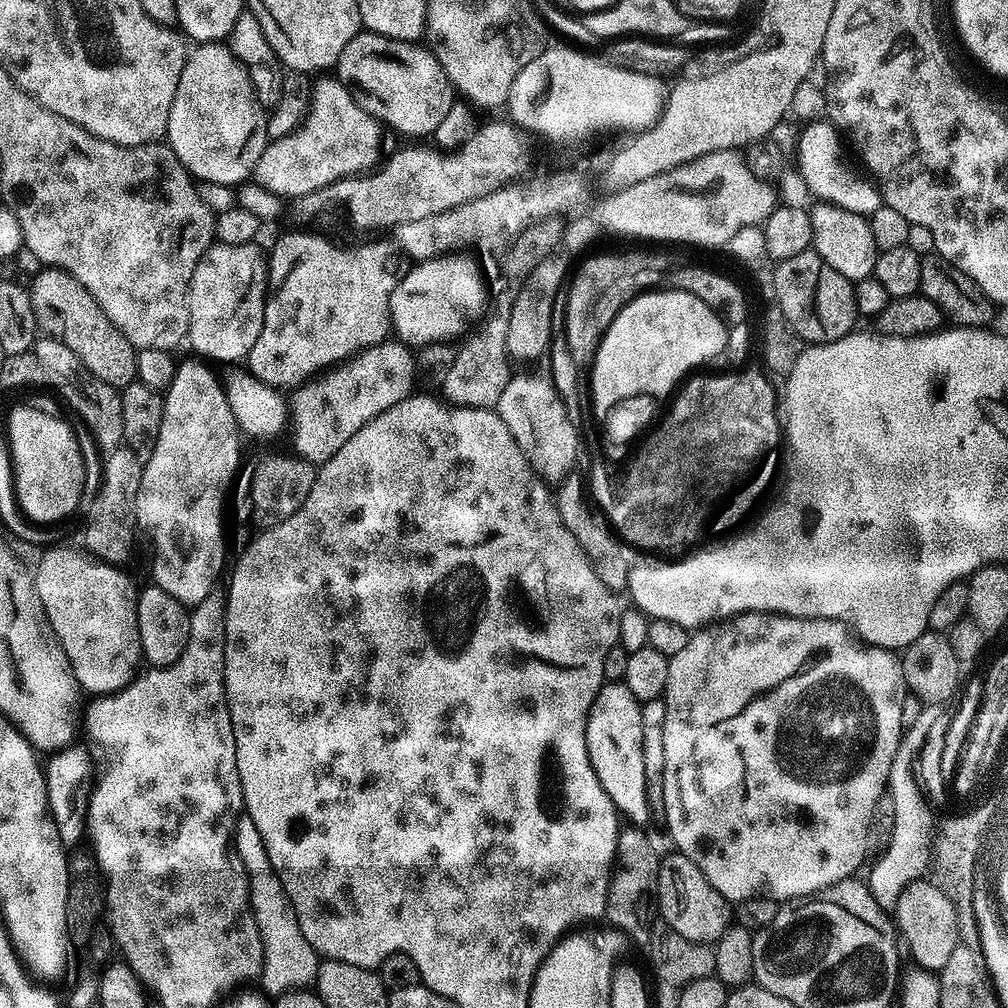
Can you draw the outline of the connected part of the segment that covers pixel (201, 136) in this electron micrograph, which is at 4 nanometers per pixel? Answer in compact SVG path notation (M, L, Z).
M227 43L196 44L188 53L182 66L182 78L178 78L178 90L174 94L174 106L170 106L170 122L166 143L197 181L239 186L255 173L258 158L266 150L268 116L256 100L256 92L244 65L234 58Z

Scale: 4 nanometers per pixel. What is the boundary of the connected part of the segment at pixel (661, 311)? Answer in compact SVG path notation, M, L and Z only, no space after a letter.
M675 290L667 291L668 292L644 292L641 296L634 297L633 300L613 318L612 325L606 330L603 329L600 338L600 348L596 351L595 357L590 364L590 369L592 368L592 404L597 408L597 413L606 413L610 410L610 406L614 406L616 402L621 401L622 398L628 398L630 395L648 395L661 398L661 396L666 395L672 387L675 389L689 373L699 369L696 368L699 364L704 364L707 360L714 359L715 356L719 356L720 358L725 355L729 325L722 319L721 313L717 311L717 309L706 306L706 302L702 302L702 298L694 298L694 294L686 294L685 292L677 292Z

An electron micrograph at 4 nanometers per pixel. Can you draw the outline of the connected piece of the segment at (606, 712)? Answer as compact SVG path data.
M606 682L598 690L590 706L586 722L586 754L590 754L590 766L602 782L602 790L610 794L617 813L629 816L636 826L647 825L650 820L646 798L646 770L642 767L642 710L641 701L630 694L623 682Z

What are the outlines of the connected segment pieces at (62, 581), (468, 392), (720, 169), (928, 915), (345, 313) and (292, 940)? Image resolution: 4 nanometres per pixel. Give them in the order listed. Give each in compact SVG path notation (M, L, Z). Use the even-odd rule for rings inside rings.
M52 546L34 568L38 598L46 610L48 625L54 630L66 658L74 670L74 678L85 693L111 694L128 687L138 675L136 667L142 664L138 618L136 617L137 589L132 589L132 580L123 567L97 560L87 551L65 546Z
M506 298L496 308L496 321L486 325L477 336L469 335L463 341L465 344L458 348L450 370L446 370L446 378L439 386L443 399L451 407L495 409L496 403L502 398L502 390L506 390L510 379L508 319L511 316L512 300Z
M718 150L702 158L694 158L679 164L674 170L666 170L646 182L634 182L634 186L607 195L590 215L601 229L609 228L620 236L637 236L640 240L669 240L672 244L697 244L700 248L723 249L734 233L742 226L763 225L765 218L778 206L778 192L767 179L758 177L747 164L745 157L736 150Z
M921 878L902 890L894 909L894 923L906 945L906 952L916 959L921 968L938 970L946 966L954 946L960 942L960 931L954 905L931 879ZM905 940L905 941L904 941ZM908 943L908 948L907 944Z
M296 230L300 232L288 232L285 236L280 236L276 240L276 245L272 248L272 256L267 257L268 262L268 294L264 301L264 321L262 322L262 334L258 334L258 342L248 351L246 357L246 368L253 375L258 377L262 383L273 386L280 384L292 384L298 386L305 380L353 357L357 352L374 346L383 344L390 336L390 321L388 311L390 310L390 294L394 294L394 286L398 286L402 275L400 260L402 253L395 243L382 240L378 244L364 244L361 248L339 248L336 244L331 244L324 236L315 236L312 230Z
M246 814L241 815L240 821L236 823L234 843L236 853L242 858L248 875L248 899L252 902L252 913L264 947L263 991L269 997L275 998L283 992L304 990L315 985L320 960L310 942L306 942L302 926L298 926L294 906L290 906L290 898L270 862L270 854L266 854L266 846L262 842L262 834L258 834L258 826L254 826L254 822Z

